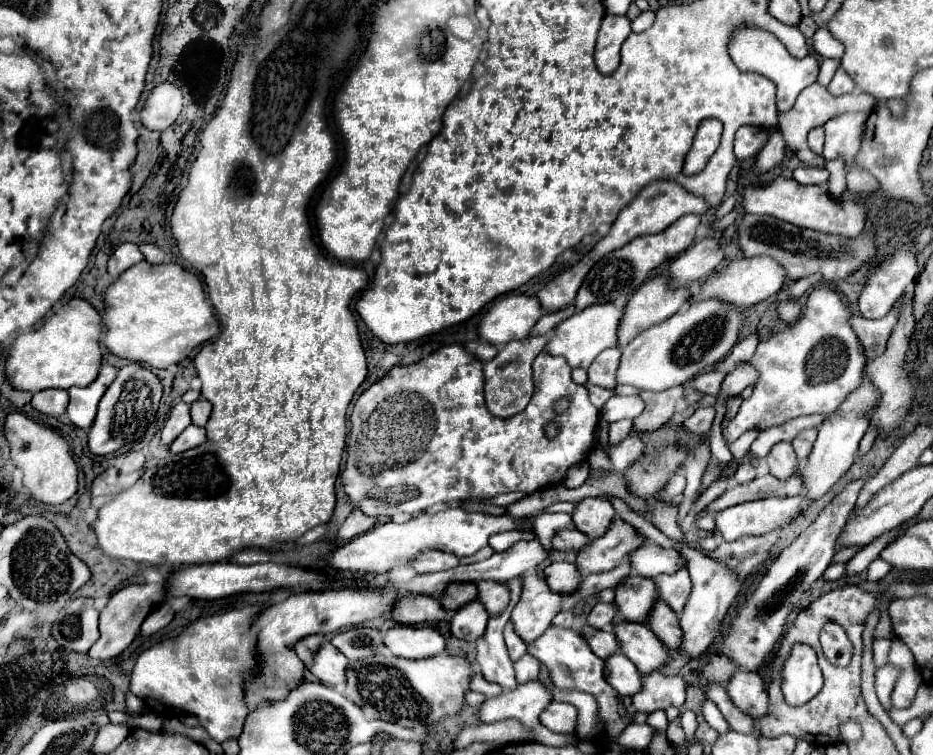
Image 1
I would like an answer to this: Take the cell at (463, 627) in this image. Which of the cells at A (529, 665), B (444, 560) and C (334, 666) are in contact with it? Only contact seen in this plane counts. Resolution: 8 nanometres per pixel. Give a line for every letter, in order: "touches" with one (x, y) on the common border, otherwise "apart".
A: apart
B: apart
C: apart

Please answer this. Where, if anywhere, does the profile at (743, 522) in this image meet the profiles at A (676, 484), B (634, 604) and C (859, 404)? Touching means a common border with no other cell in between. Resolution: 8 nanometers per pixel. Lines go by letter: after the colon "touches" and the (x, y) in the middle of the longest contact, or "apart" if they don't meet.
A: apart
B: apart
C: touches (804, 499)

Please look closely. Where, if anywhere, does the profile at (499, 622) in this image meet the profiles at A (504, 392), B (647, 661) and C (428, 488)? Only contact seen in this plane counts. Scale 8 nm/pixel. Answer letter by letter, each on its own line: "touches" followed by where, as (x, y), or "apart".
A: apart
B: apart
C: apart

